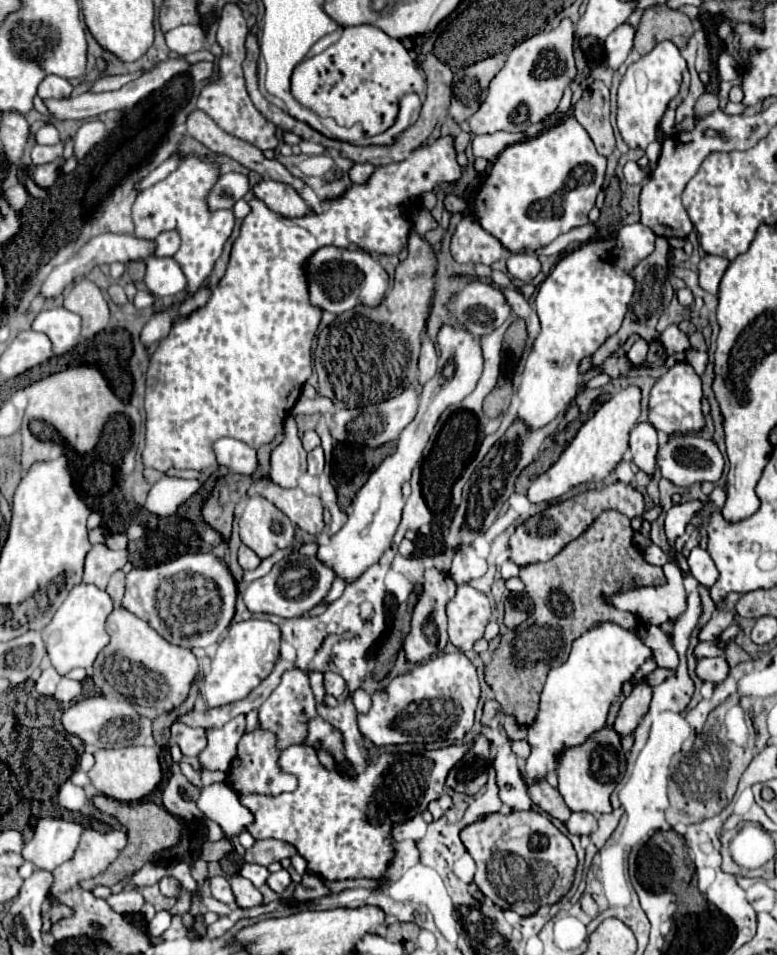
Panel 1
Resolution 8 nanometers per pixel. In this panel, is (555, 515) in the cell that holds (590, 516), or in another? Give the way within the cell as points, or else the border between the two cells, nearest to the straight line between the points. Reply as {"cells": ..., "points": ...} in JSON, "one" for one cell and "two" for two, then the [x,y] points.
{"cells":"one","points":[[578,511],[568,524]]}

